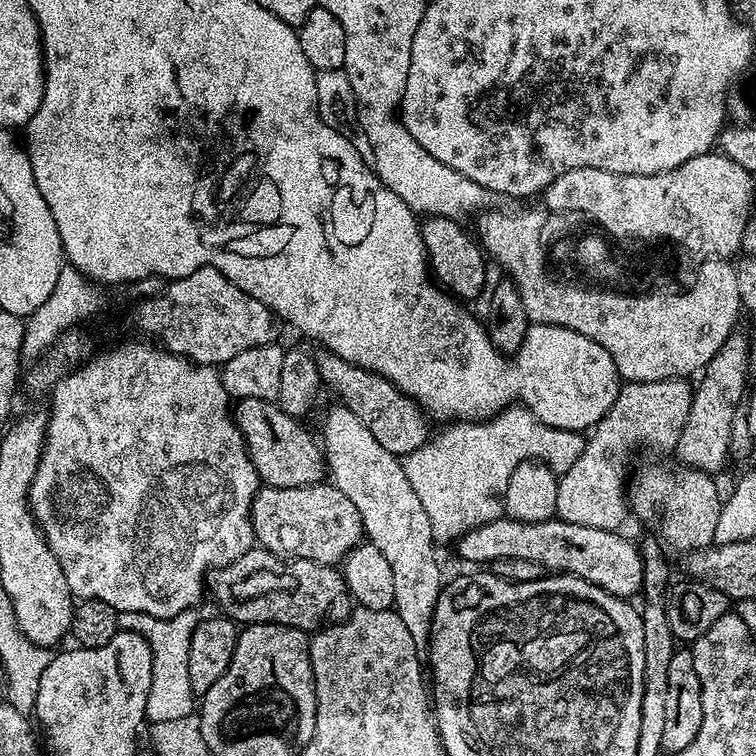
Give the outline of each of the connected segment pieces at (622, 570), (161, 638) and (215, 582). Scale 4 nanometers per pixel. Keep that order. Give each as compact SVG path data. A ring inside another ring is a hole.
M501 518L470 530L455 541L454 548L462 559L476 564L472 566L492 566L497 560L526 558L529 562L538 562L549 573L577 576L606 590L611 596L632 598L644 586L644 560L639 547L620 535L619 531L607 532L559 518L546 522L518 522Z
M196 608L182 610L170 618L158 618L141 612L121 612L121 629L136 632L150 646L152 655L152 677L150 678L150 698L146 698L146 717L152 724L171 722L173 718L186 718L194 712L194 693L190 686L190 638L199 626L202 616Z
M259 546L242 558L234 558L234 562L211 569L206 588L216 599L217 609L240 626L281 624L308 634L325 622L347 620L354 608L344 577L333 565L281 558Z

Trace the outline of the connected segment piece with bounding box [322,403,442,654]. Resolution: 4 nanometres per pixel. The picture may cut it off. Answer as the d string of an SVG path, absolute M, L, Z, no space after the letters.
M337 403L335 407L324 416L324 440L322 436L331 483L358 506L367 543L377 547L390 562L394 574L392 608L402 618L406 630L410 630L417 652L427 653L432 638L432 615L442 587L440 564L436 561L438 544L432 539L430 518L426 518L426 509L410 487L398 457L385 450L347 406Z

